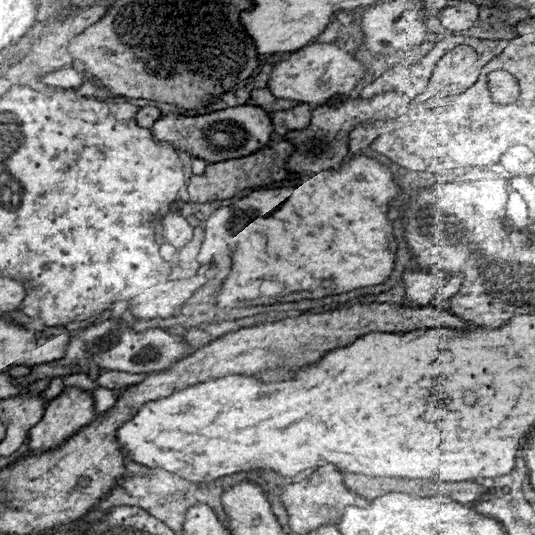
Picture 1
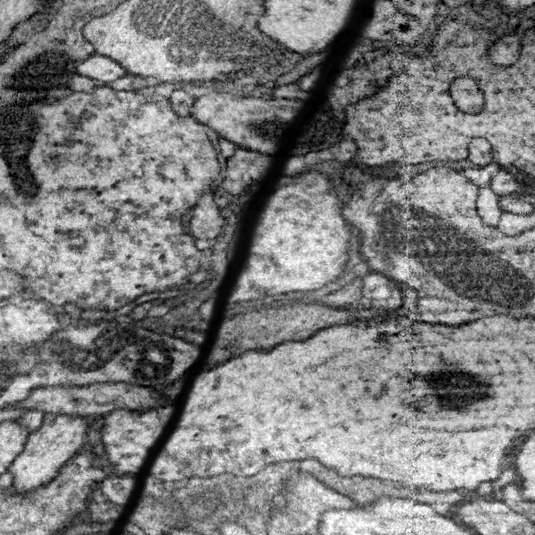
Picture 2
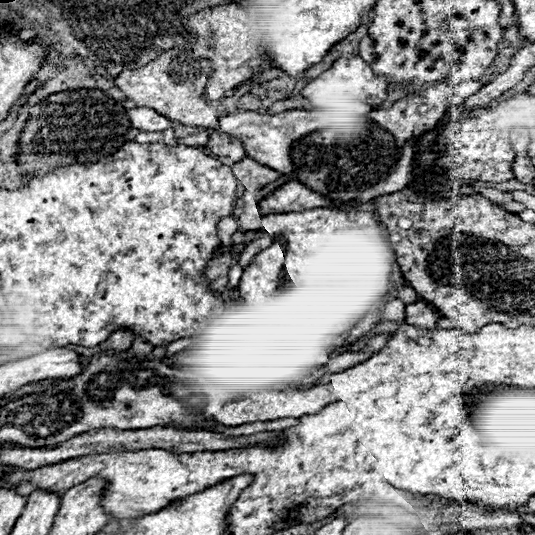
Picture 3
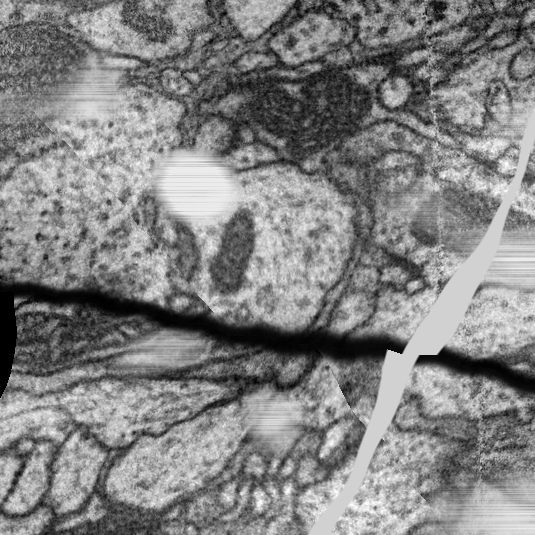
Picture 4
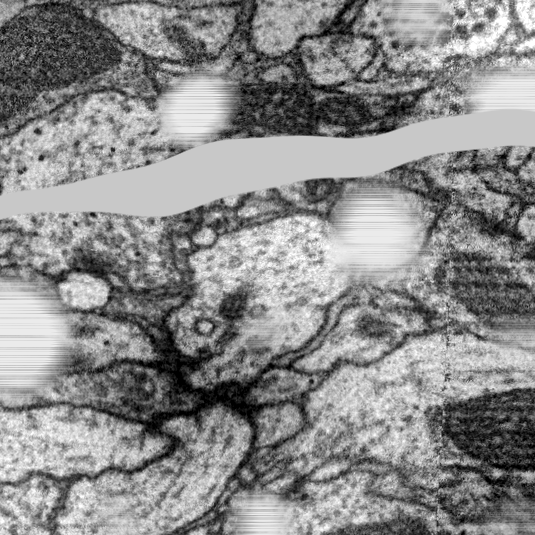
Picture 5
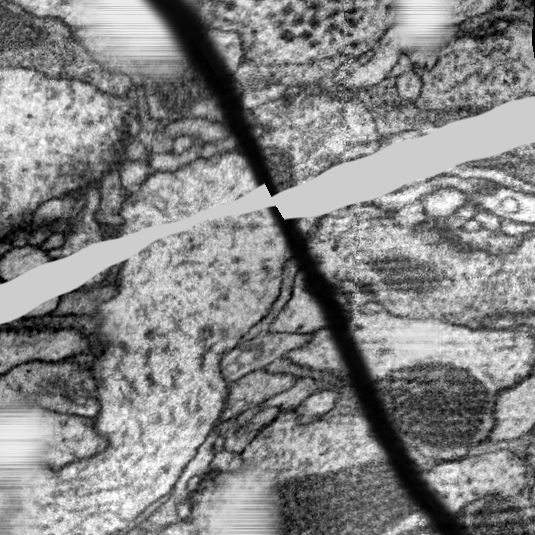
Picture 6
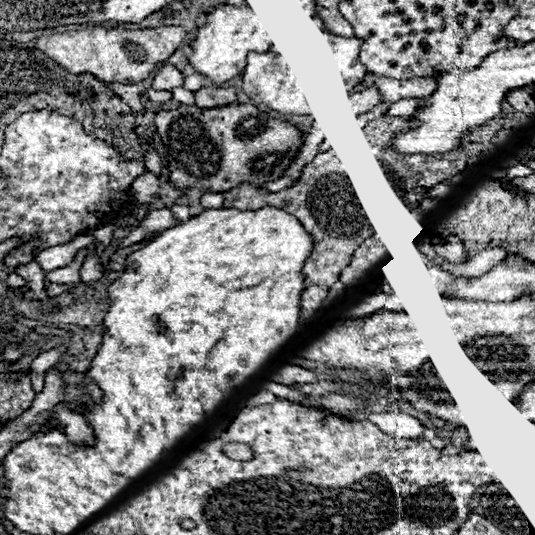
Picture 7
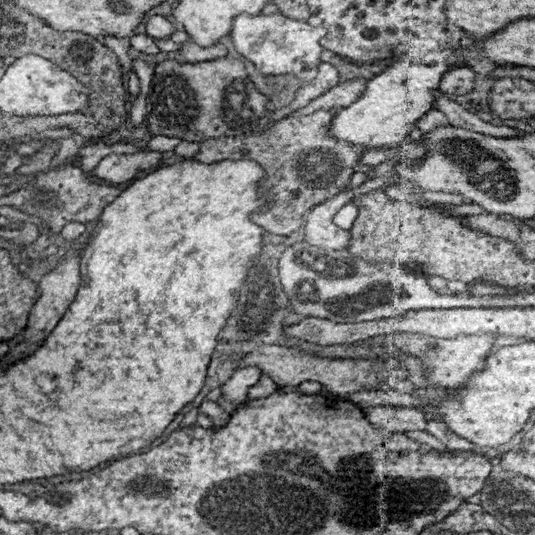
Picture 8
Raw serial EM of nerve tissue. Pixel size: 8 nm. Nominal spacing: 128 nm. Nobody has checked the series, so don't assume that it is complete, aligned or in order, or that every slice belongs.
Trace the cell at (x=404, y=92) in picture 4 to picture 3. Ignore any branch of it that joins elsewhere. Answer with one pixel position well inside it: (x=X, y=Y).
(x=400, y=179)

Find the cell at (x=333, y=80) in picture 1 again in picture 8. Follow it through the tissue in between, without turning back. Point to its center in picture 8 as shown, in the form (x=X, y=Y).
(x=277, y=45)

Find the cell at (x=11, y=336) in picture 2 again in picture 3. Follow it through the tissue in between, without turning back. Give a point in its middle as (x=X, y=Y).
(x=60, y=363)

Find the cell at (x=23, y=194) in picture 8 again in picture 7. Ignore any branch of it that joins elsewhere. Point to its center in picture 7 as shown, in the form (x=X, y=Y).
(x=119, y=260)

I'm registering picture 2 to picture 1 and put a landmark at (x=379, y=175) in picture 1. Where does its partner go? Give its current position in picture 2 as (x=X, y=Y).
(x=344, y=174)

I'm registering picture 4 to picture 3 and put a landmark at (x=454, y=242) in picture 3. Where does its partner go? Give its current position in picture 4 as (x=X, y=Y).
(x=438, y=200)

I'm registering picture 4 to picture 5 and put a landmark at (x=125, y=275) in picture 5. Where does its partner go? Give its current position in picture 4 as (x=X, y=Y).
(x=130, y=285)

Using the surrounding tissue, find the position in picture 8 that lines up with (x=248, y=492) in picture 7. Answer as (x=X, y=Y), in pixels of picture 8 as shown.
(x=239, y=484)

